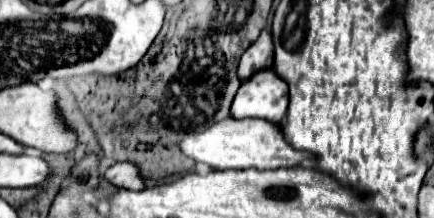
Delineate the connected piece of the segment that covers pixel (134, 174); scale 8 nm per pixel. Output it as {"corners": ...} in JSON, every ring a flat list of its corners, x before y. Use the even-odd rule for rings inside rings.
{"corners":[[115,163,113,167,107,169,105,179,115,187,143,189,143,179,139,175,139,169,133,163]]}

